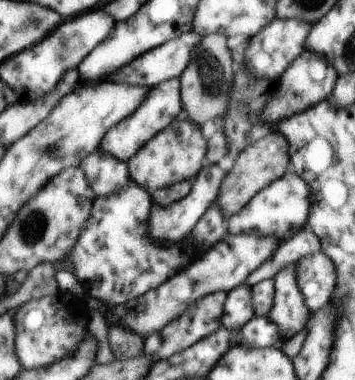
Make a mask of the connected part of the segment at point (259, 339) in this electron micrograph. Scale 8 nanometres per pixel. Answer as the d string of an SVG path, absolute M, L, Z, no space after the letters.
M254 316L237 333L237 342L252 348L276 347L280 349L283 342L278 337L277 327L266 317Z

